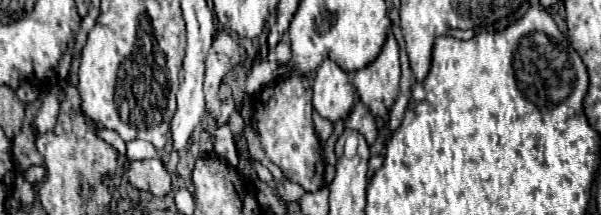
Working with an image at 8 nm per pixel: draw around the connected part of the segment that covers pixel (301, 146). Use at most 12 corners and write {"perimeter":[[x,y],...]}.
{"perimeter":[[309,78],[259,94],[255,130],[281,172],[323,186]]}

